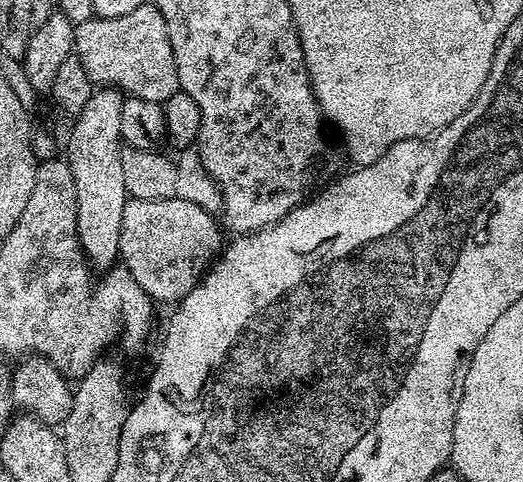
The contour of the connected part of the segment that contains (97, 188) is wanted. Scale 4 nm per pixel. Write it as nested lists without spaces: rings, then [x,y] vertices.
[[[115,87],[93,90],[86,109],[75,116],[72,136],[68,139],[66,162],[74,173],[78,231],[84,258],[97,272],[103,273],[120,259],[122,215],[129,201],[126,181],[122,177],[122,105],[125,96]]]

